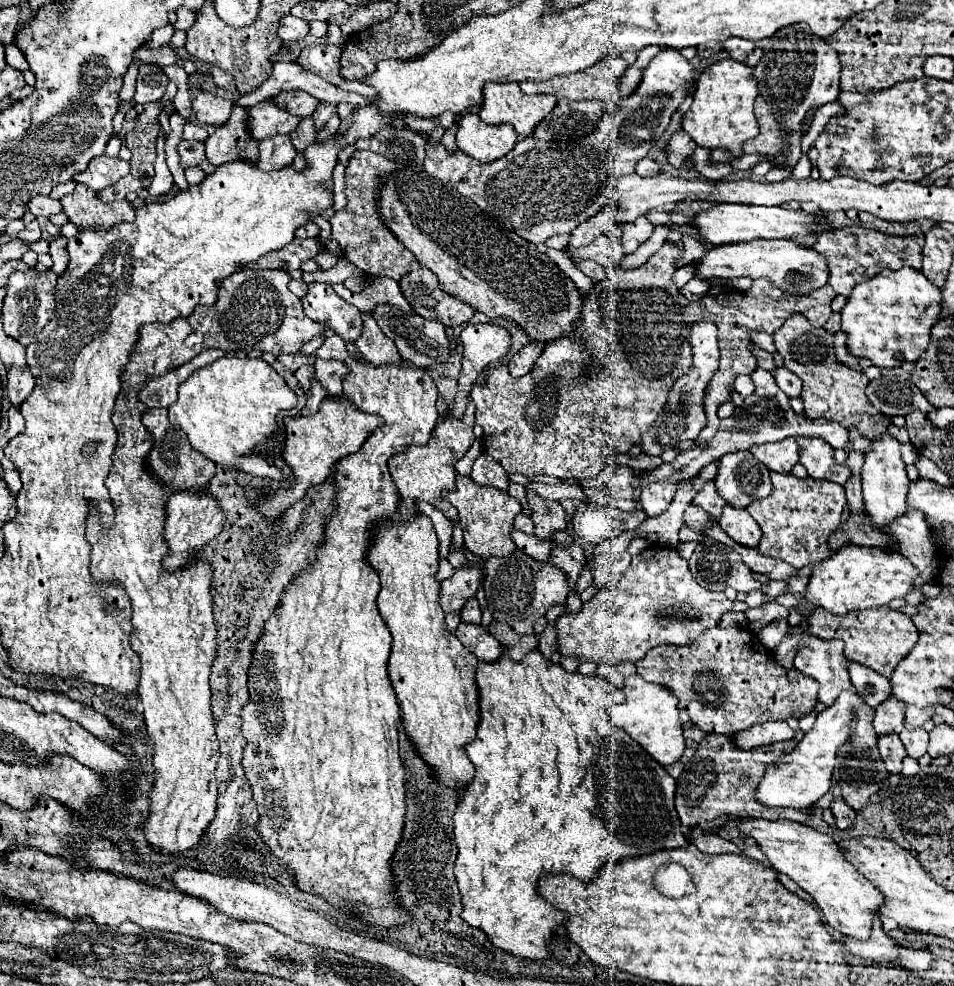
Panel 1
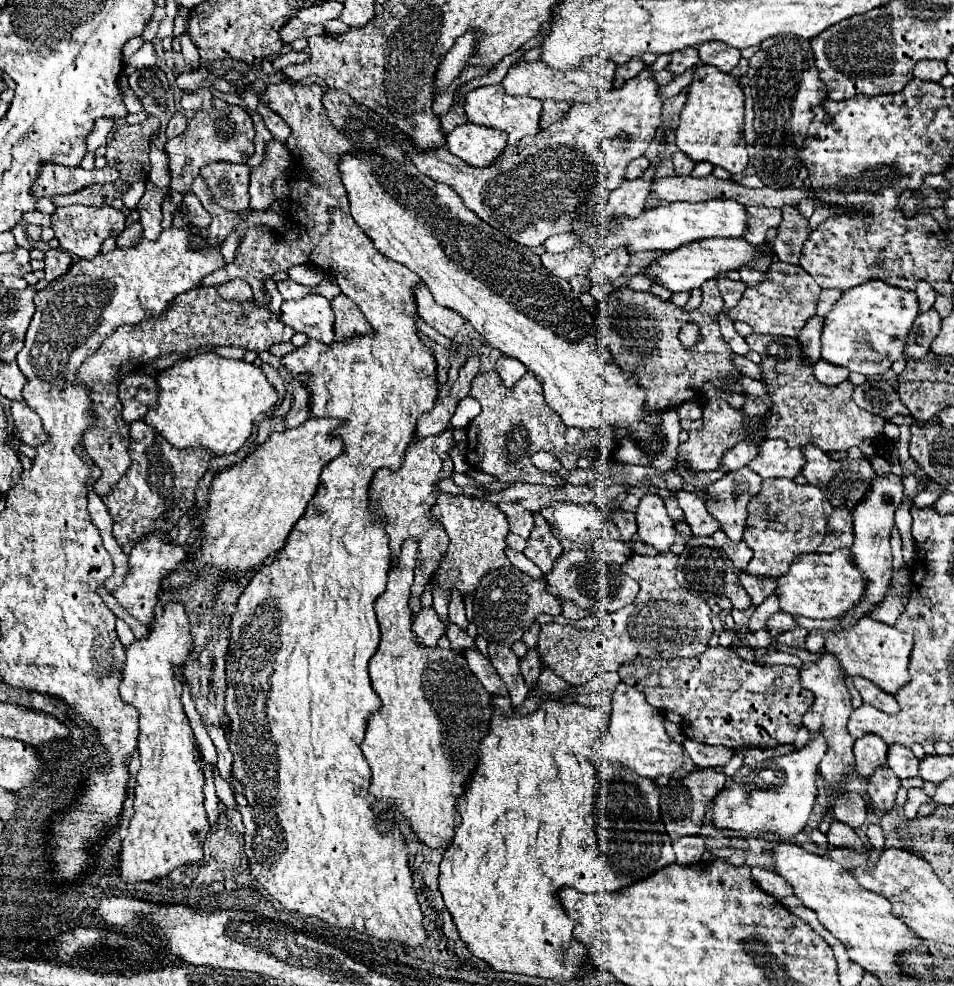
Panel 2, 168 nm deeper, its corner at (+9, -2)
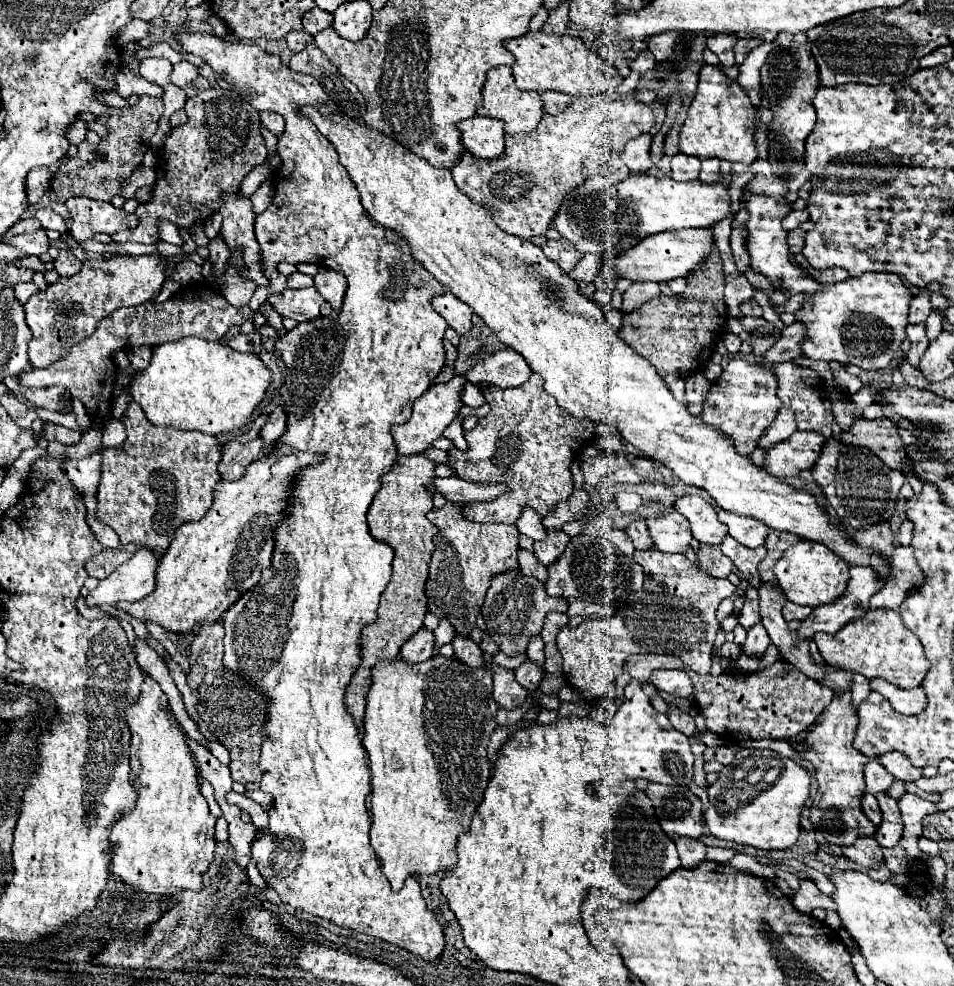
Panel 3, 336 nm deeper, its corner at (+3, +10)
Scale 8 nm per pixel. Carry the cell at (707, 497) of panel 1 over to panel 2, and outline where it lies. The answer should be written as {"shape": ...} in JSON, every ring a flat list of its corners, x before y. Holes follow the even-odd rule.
{"shape":[[680,490,680,492,676,492,676,500,678,500,678,506,682,508,686,522,690,526,690,530,694,532,694,536,712,536,714,530,720,528,718,520,714,520,710,516,710,512,706,510,706,506,698,494]]}

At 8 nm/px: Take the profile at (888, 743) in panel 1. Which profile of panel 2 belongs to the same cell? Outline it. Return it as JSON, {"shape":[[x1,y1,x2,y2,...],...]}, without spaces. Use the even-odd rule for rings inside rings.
{"shape":[[884,764,876,768,876,772,868,780,868,796,870,796,870,812,886,812,894,806,896,790,900,788,898,776]]}

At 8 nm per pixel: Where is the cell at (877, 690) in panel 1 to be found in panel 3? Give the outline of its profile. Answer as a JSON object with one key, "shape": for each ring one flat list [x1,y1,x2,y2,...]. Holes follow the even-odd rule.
{"shape":[[870,680,870,688,878,694,882,694,896,712,900,714,918,714,928,706,924,688,912,688,912,690,900,690,894,684,888,684,886,680]]}

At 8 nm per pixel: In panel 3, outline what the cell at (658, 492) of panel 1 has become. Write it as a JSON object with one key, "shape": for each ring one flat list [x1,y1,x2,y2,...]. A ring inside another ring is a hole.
{"shape":[[670,508,668,512,664,512,662,518,646,520,646,524,648,524,650,536,654,540,654,546,660,552,686,554,686,550,692,542,692,534,690,534,690,524,682,514,678,514,674,508]]}

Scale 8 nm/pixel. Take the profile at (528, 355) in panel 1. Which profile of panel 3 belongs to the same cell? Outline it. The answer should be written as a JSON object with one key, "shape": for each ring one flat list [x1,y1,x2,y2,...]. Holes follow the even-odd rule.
{"shape":[[504,348,496,354,486,356,482,362,474,364,462,376,470,384,488,382,498,388,516,388,532,376,532,370,528,368,526,360,516,350]]}

